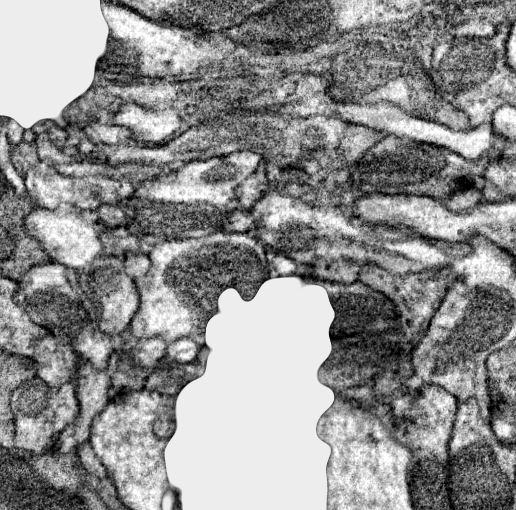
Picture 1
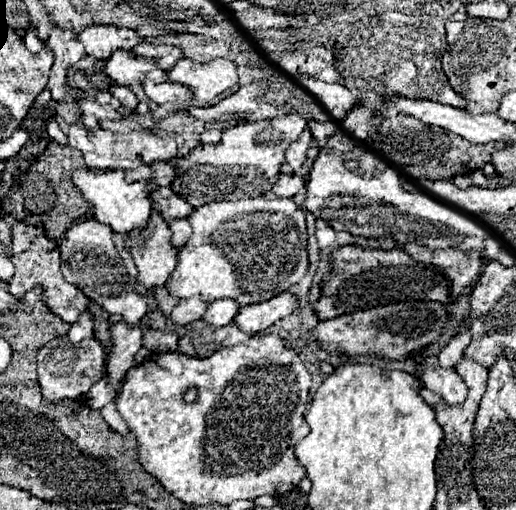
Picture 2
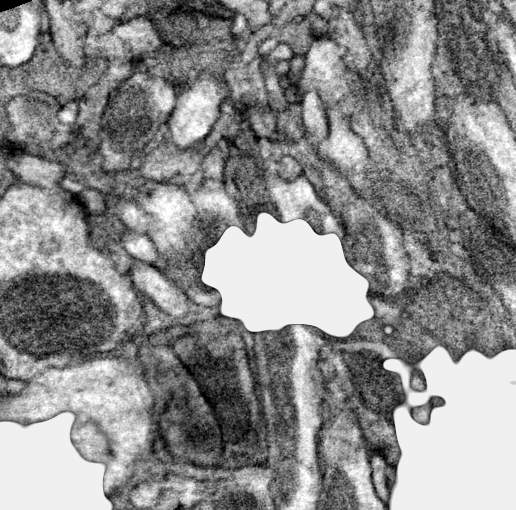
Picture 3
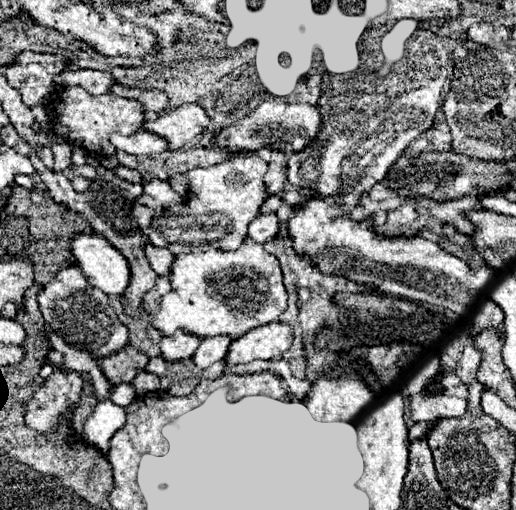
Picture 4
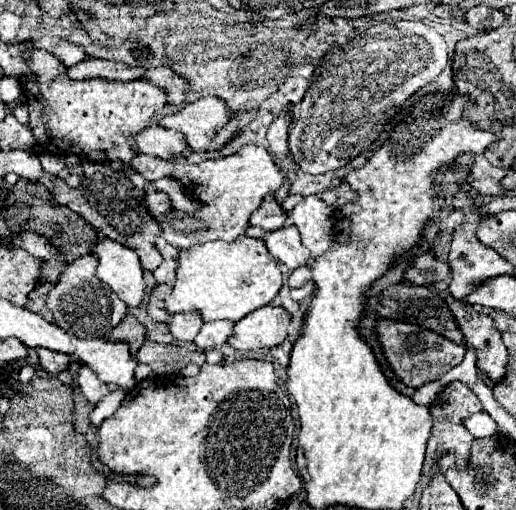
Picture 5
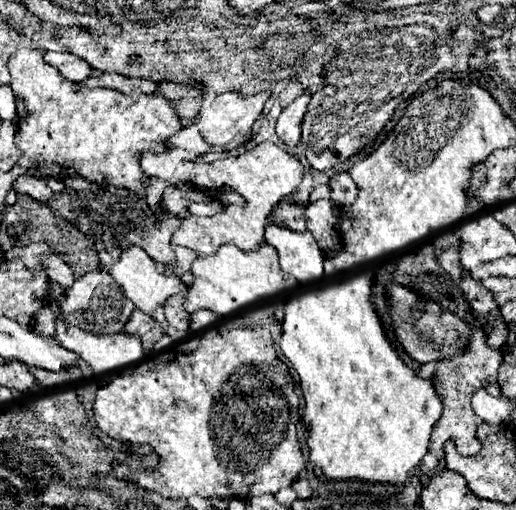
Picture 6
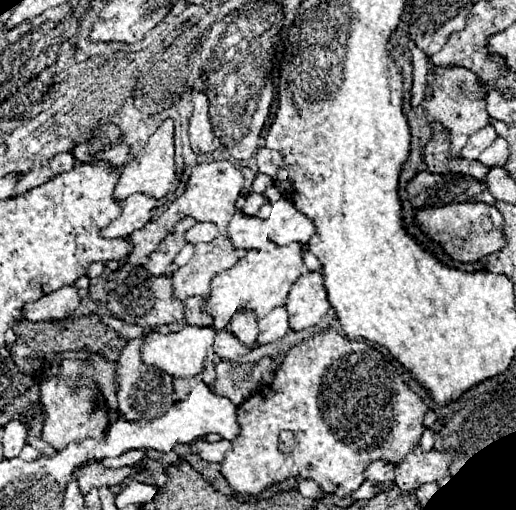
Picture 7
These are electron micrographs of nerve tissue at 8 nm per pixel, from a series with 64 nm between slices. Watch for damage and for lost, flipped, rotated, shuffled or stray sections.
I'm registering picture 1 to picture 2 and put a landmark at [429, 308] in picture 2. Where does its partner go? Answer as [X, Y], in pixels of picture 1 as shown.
[392, 337]

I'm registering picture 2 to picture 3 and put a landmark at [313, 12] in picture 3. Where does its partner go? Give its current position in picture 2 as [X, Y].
[77, 59]

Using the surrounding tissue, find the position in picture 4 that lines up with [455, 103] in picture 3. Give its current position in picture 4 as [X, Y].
[165, 4]

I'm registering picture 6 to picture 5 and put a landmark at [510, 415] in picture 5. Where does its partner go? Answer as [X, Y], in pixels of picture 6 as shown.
[512, 396]

